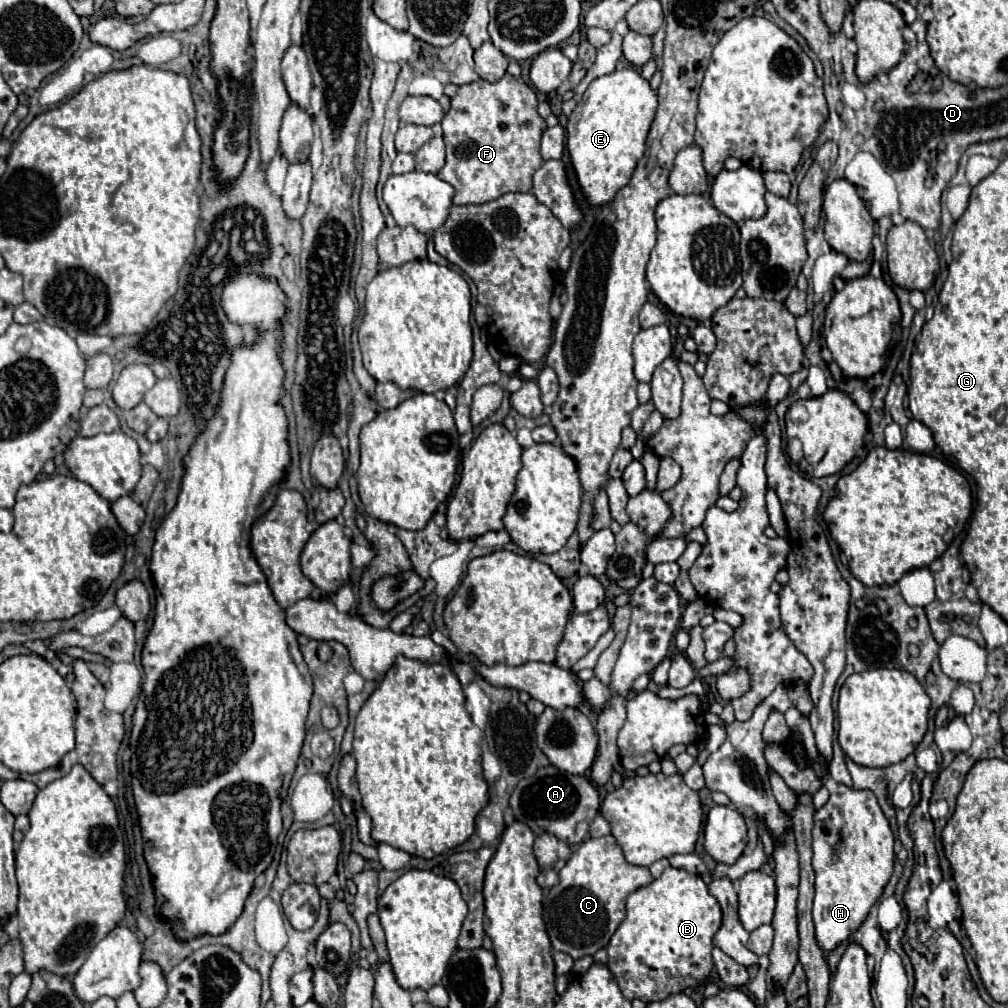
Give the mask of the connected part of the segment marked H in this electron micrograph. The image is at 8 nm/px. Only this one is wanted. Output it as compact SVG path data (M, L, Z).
M839 785L827 805L815 813L813 827L813 923L817 945L825 955L861 927L893 875L893 861L893 833L875 795Z

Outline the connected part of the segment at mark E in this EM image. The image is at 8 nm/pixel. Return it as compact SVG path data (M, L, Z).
M635 67L617 69L609 75L603 75L591 81L591 85L583 93L581 101L573 109L567 123L567 149L571 155L571 163L577 173L577 181L591 205L609 203L615 197L615 193L627 185L627 181L635 171L637 161L645 153L645 139L651 127L651 121L655 117L655 111L657 111L657 93L651 89L649 81L643 79L643 75Z

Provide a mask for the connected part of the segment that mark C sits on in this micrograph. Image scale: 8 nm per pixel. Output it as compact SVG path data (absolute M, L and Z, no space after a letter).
M613 835L583 841L559 871L559 885L551 887L543 901L543 919L555 951L569 953L573 959L595 955L607 947L611 935L625 919L625 899L629 893L653 881L647 867L625 861Z

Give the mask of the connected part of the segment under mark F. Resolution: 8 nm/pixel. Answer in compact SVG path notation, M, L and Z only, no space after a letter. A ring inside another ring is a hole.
M505 73L497 83L479 79L461 85L441 127L447 159L437 175L455 187L455 205L479 205L511 191L531 189L531 177L543 165L539 141L547 125L537 113L535 91L523 79Z

